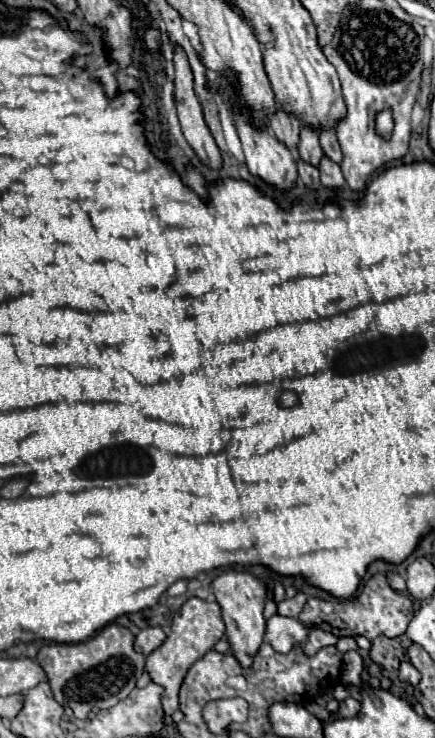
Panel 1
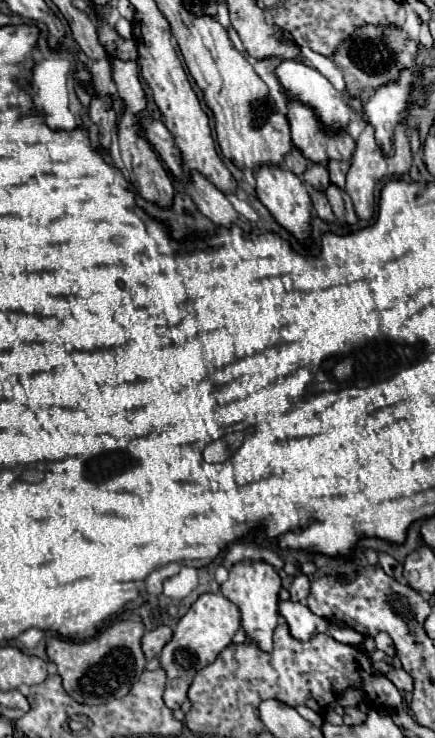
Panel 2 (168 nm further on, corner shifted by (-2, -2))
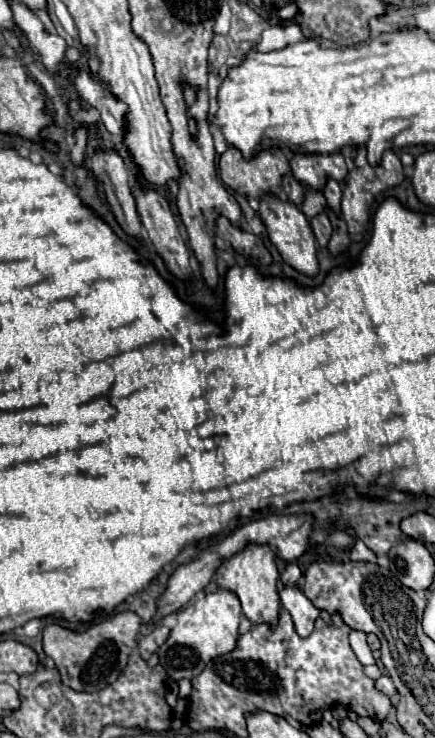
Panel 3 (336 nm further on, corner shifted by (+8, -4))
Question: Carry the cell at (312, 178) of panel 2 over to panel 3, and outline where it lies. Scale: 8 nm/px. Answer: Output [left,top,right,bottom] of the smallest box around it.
[303,191,327,219]

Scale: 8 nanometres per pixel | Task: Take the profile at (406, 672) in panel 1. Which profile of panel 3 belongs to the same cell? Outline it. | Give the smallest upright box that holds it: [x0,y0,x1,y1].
[375,675,397,697]

